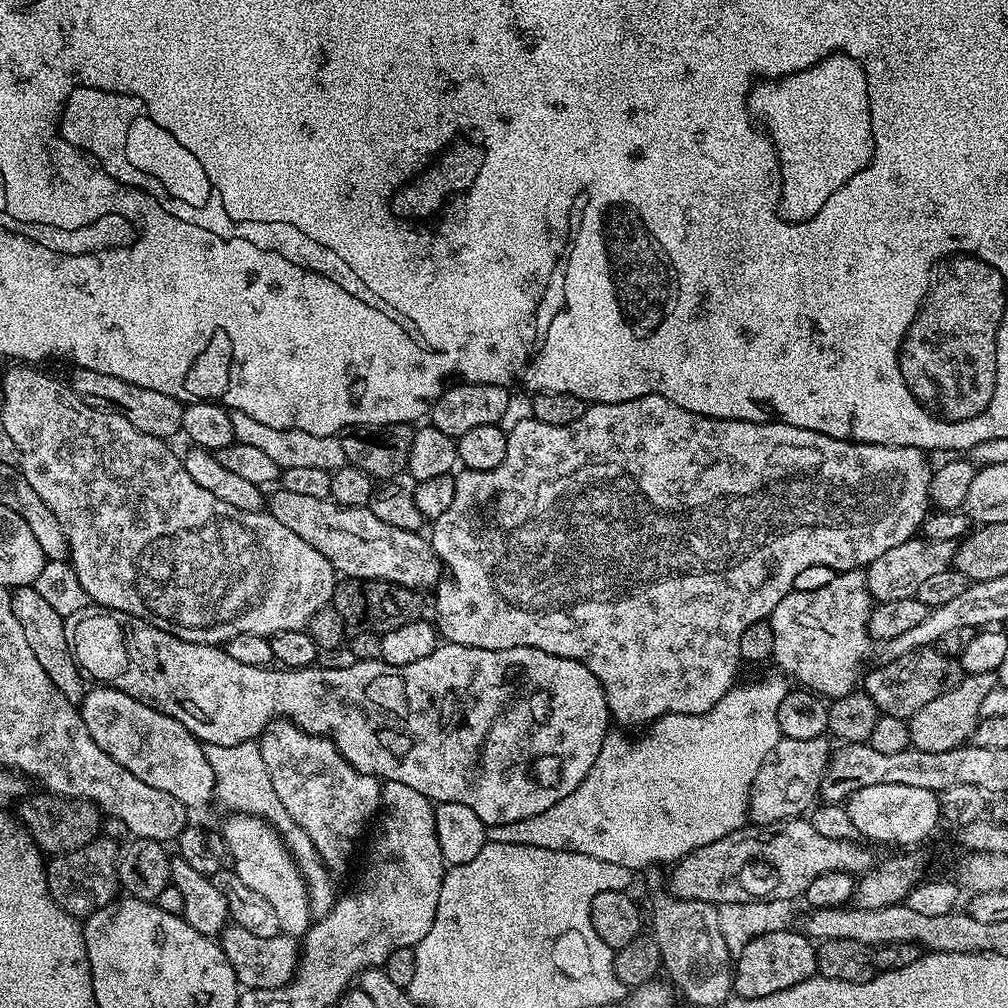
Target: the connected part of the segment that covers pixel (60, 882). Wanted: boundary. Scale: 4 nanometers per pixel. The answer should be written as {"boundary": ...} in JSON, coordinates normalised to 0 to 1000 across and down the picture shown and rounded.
{"boundary":[[[100,827],[95,832],[85,835],[72,845],[66,845],[61,849],[51,850],[47,854],[48,882],[65,903],[76,911],[85,911],[90,905],[96,905],[101,899],[111,896],[116,892],[119,872],[117,871],[117,855],[119,854],[120,838],[114,837],[106,827]]]}

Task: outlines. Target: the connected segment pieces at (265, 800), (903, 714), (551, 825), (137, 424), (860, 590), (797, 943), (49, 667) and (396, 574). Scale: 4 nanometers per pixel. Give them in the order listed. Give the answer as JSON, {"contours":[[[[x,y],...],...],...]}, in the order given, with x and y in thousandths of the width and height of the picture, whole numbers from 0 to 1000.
{"contours":[[[[245,734],[240,736],[236,740],[216,740],[215,738],[205,739],[202,743],[204,752],[208,756],[208,764],[212,764],[212,772],[214,773],[214,784],[212,787],[213,797],[218,797],[220,801],[227,807],[233,806],[246,806],[248,809],[258,810],[262,814],[266,814],[271,821],[281,830],[281,835],[299,858],[312,857],[310,861],[310,871],[308,867],[308,873],[313,876],[313,885],[309,886],[309,908],[316,911],[321,909],[329,902],[331,896],[331,888],[329,889],[329,877],[325,863],[320,857],[314,855],[315,850],[312,839],[308,835],[308,831],[304,827],[304,823],[300,823],[300,819],[296,819],[292,815],[292,812],[288,812],[288,808],[284,808],[284,802],[280,800],[280,796],[276,796],[276,788],[272,788],[272,776],[268,776],[268,764],[264,764],[264,755],[260,753],[260,744],[257,737]]],[[[929,641],[912,643],[911,645],[903,645],[903,649],[895,649],[895,653],[887,653],[874,658],[874,663],[869,663],[862,671],[860,668],[856,672],[855,685],[863,692],[867,692],[867,700],[876,709],[886,710],[892,714],[901,714],[907,708],[911,708],[911,704],[915,704],[915,700],[927,696],[927,692],[931,692],[931,688],[938,688],[938,685],[950,681],[950,677],[954,674],[951,654],[947,650],[939,651],[938,648],[932,647],[933,645]]],[[[769,670],[747,679],[727,681],[709,700],[696,708],[665,708],[653,712],[642,719],[636,734],[622,734],[619,731],[622,729],[615,724],[604,725],[597,736],[597,744],[593,744],[593,752],[589,752],[589,760],[585,760],[585,768],[577,772],[568,786],[562,788],[558,796],[550,796],[546,804],[538,804],[538,808],[514,815],[483,818],[483,836],[585,847],[585,851],[597,851],[597,855],[634,863],[646,857],[670,858],[688,843],[731,825],[742,813],[742,793],[748,772],[776,733],[772,700],[784,686],[784,679],[777,670]]],[[[72,364],[69,384],[85,403],[93,403],[102,409],[115,409],[133,427],[141,427],[141,431],[149,431],[164,438],[170,438],[174,429],[178,430],[183,423],[183,401],[169,395],[169,391],[157,391],[157,387],[145,387],[145,383],[133,383],[129,379],[121,379],[121,375],[113,375],[109,371],[101,371],[97,367]]],[[[856,566],[835,567],[829,570],[823,581],[815,585],[796,585],[782,587],[772,601],[768,601],[764,618],[768,625],[768,649],[766,655],[779,672],[791,675],[804,688],[814,692],[828,692],[843,688],[854,678],[852,663],[861,655],[867,636],[861,628],[861,614],[867,596],[861,588],[861,573]]],[[[788,924],[758,926],[740,935],[726,960],[726,978],[733,991],[758,992],[760,986],[782,984],[784,978],[801,976],[811,967],[811,938],[797,924]]],[[[34,581],[13,583],[11,589],[14,613],[18,613],[18,621],[22,621],[22,630],[26,632],[34,653],[38,653],[42,665],[46,665],[46,673],[50,673],[50,677],[65,688],[69,697],[78,699],[85,686],[85,671],[71,652],[71,643],[67,640],[67,630],[63,624],[64,612],[60,611],[58,605],[53,605]]],[[[280,483],[273,485],[270,493],[265,493],[264,507],[284,522],[300,538],[312,542],[327,562],[341,573],[349,577],[382,575],[395,581],[414,585],[432,584],[441,570],[440,559],[435,554],[428,535],[416,527],[397,526],[376,517],[367,504],[344,504],[333,500],[328,494],[308,494],[305,490],[291,490]]]]}

